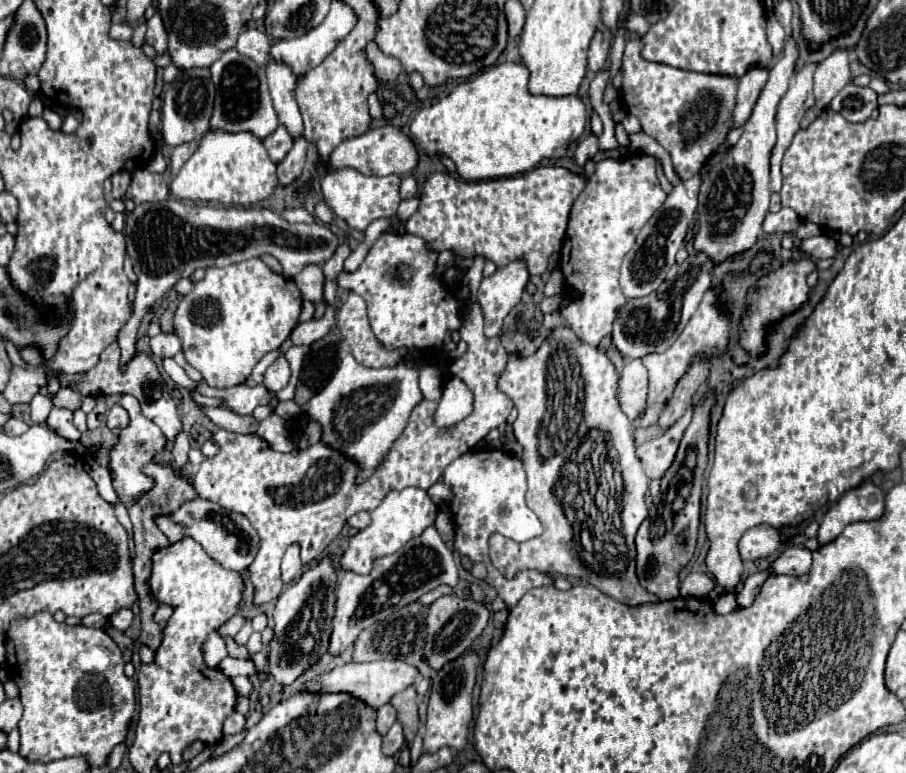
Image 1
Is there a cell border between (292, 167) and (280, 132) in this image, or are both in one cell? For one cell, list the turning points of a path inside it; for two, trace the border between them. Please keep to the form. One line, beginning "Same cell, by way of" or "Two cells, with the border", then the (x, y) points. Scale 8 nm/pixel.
Two cells, with the border (276, 163), (281, 162), (288, 155), (288, 152), (290, 152), (291, 147), (293, 147), (294, 145), (295, 139)

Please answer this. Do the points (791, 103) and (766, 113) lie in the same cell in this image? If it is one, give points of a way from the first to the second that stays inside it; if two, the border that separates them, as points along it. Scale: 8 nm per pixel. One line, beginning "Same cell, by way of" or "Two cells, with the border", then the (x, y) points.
Two cells, with the border (771, 193), (769, 187), (771, 182), (770, 158), (777, 142), (776, 118), (778, 106), (784, 94), (788, 91), (791, 79), (793, 79), (796, 72)

